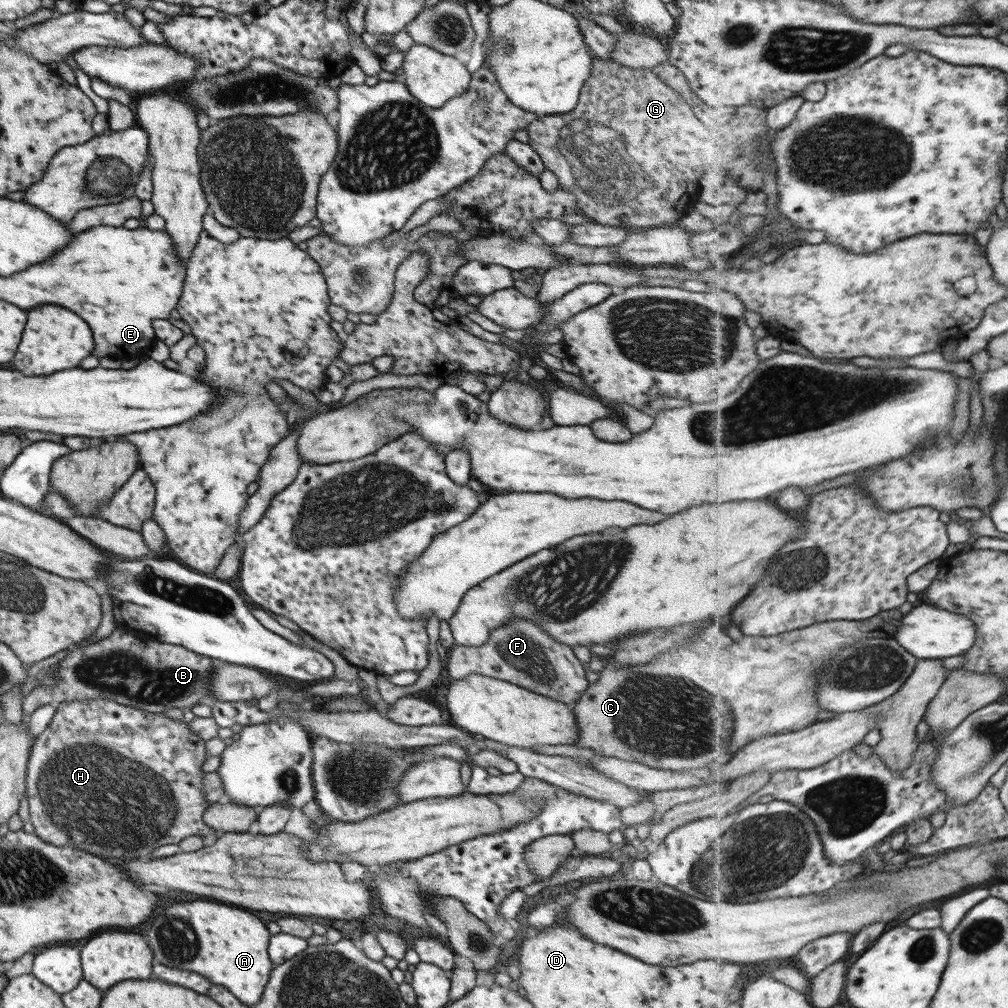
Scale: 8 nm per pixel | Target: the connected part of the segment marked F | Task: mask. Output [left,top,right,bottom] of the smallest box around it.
[445,618,589,704]

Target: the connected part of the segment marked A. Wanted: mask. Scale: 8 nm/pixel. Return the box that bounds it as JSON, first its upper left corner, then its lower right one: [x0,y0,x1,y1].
[148,900,273,1007]

